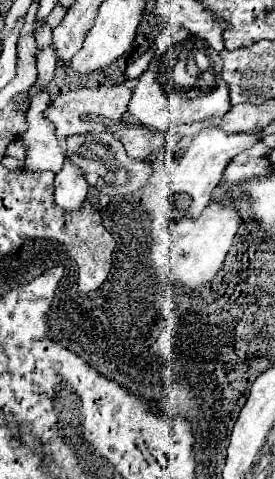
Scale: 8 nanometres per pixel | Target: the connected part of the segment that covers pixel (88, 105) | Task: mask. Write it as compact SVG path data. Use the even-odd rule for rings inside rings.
M100 86L100 88L82 88L82 90L74 90L74 92L62 92L58 94L50 106L48 106L48 120L56 126L56 136L58 142L64 144L64 140L72 134L86 134L92 132L96 128L96 124L84 124L80 120L82 114L96 114L96 116L104 116L110 120L120 122L126 108L128 108L128 100L132 96L132 90L128 86Z

